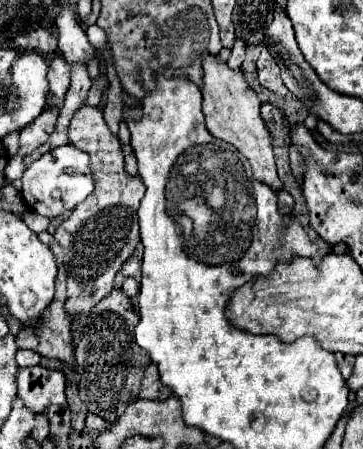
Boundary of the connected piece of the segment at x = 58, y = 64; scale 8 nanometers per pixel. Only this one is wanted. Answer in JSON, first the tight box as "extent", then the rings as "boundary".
{"extent":[48,58,70,100],"boundary":[[[54,58],[50,64],[50,72],[48,72],[48,82],[50,82],[50,92],[54,94],[56,100],[62,100],[68,84],[70,84],[70,68],[66,64],[66,60],[62,58]]]}

